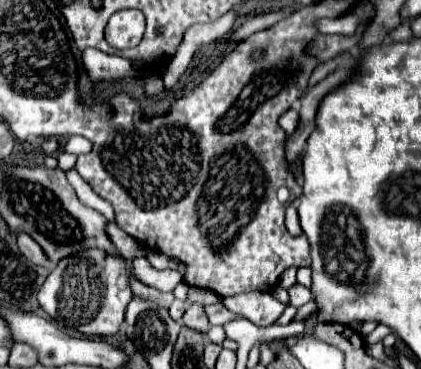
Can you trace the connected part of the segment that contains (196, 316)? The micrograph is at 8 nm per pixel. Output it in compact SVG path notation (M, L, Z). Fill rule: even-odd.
M192 304L184 316L182 316L182 324L194 328L194 330L200 330L200 332L208 332L210 328L210 322L206 320L206 314L204 314L204 306L202 304Z

